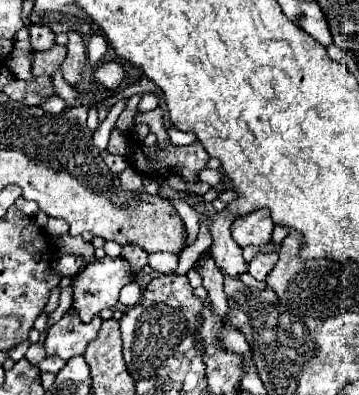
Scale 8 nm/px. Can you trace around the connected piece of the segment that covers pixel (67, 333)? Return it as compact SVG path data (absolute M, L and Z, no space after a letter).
M68 310L68 314L50 328L44 348L48 354L56 354L60 358L72 358L84 354L88 342L96 338L100 324L102 320L98 316L92 322L82 324L74 314L74 310Z

